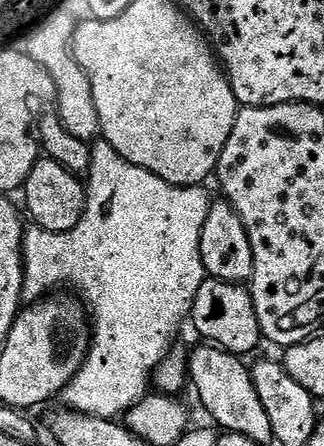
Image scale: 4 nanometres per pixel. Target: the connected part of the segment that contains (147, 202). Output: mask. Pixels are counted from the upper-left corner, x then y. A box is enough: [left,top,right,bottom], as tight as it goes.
[22,141,210,420]

